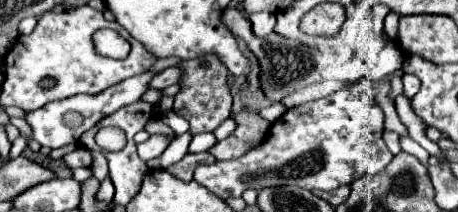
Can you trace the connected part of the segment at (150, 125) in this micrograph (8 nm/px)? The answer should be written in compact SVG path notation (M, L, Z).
M151 118L151 120L147 122L145 130L147 130L149 134L167 134L167 136L175 136L175 134L173 134L173 130L171 130L169 126L165 126L159 118Z

